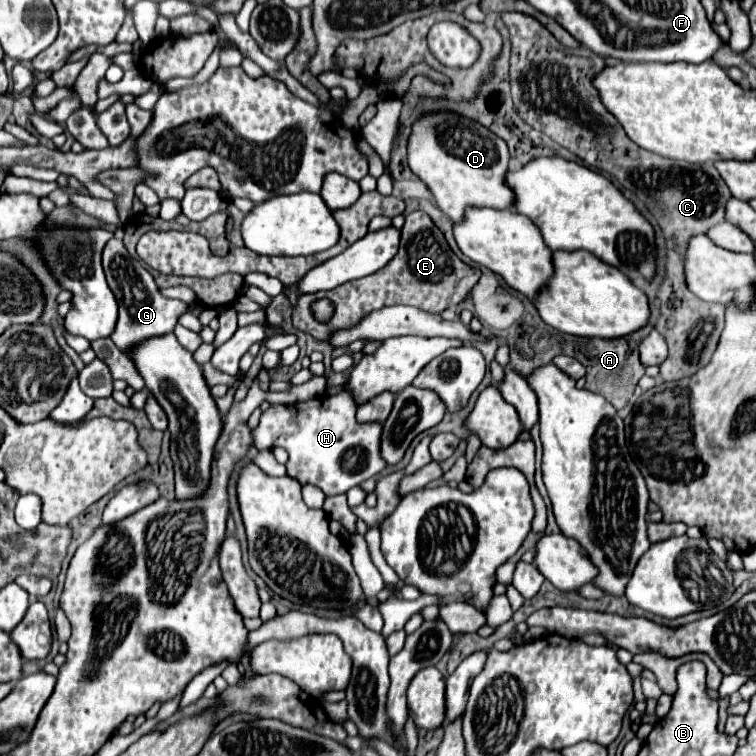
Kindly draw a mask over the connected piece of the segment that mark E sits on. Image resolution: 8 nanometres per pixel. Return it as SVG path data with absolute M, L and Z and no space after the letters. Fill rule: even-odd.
M412 212L406 216L406 222L402 226L398 254L382 270L364 276L360 280L346 282L334 290L298 298L298 306L294 308L292 322L298 330L308 332L318 340L328 340L334 330L350 328L356 322L360 322L360 318L364 318L366 314L380 310L384 306L406 304L406 306L416 306L430 314L442 314L446 308L460 304L470 294L478 278L480 278L480 270L458 260L458 256L450 250L446 238L434 226L430 216L424 212ZM320 298L328 298L334 304L334 314L328 322L318 322L314 318L312 302Z

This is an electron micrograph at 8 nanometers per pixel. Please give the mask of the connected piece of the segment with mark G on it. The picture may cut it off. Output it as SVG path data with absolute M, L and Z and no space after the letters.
M118 238L108 240L108 244L104 248L102 264L104 264L104 274L108 280L108 286L112 288L114 296L118 300L118 322L116 322L116 330L110 334L110 338L122 352L126 352L134 344L142 342L144 338L162 336L162 334L172 332L174 326L178 324L178 318L182 316L182 312L188 312L188 304L184 304L180 300L168 300L160 294L152 274L136 258L132 258L128 254L122 240L118 240Z

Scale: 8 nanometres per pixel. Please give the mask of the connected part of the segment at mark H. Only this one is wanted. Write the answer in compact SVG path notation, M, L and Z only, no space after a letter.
M342 390L334 396L318 396L290 406L270 406L252 430L252 440L256 450L282 446L290 454L286 476L300 482L300 486L312 484L326 496L336 496L386 468L380 458L380 434L382 424L356 422L356 402L348 390Z

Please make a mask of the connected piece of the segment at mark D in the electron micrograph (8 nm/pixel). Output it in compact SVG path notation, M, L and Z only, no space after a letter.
M428 112L414 124L408 138L408 166L428 186L436 206L452 220L464 216L466 206L512 208L514 192L504 184L508 172L508 146L486 126L454 112Z

